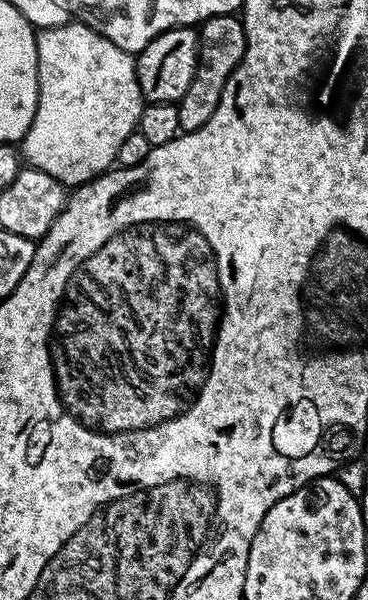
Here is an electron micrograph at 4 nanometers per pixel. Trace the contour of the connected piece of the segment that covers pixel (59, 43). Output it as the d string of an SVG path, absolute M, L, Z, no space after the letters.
M80 22L42 28L37 32L37 109L27 134L19 142L20 155L28 167L51 174L60 184L85 184L117 164L119 146L137 131L142 107L137 61L130 53Z

